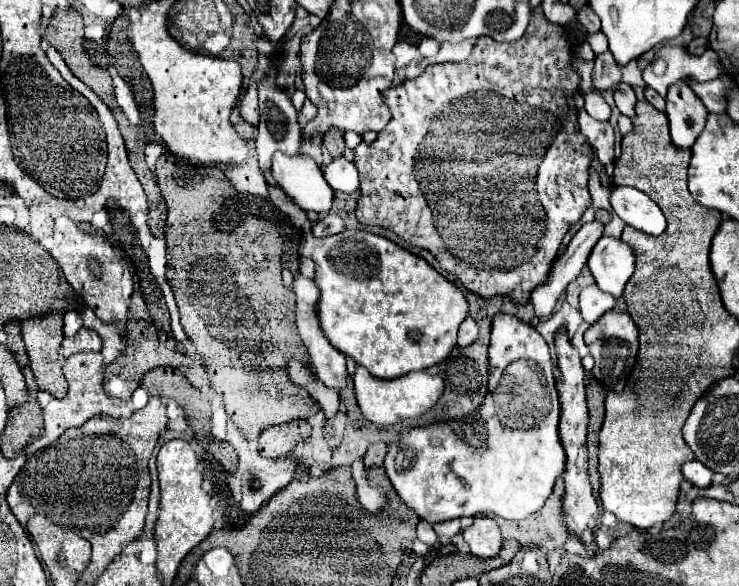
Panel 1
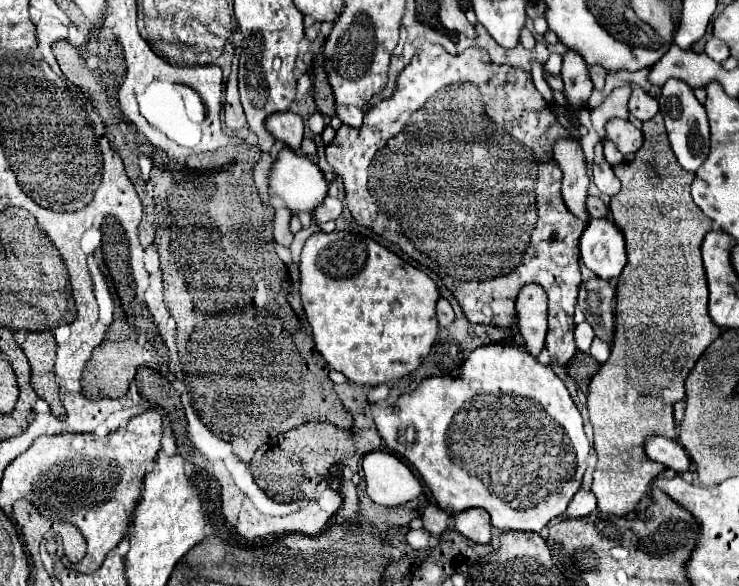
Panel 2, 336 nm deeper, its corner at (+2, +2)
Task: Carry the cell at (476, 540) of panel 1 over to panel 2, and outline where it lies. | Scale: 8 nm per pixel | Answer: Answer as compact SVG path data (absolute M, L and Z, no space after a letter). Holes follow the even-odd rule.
M470 508L456 514L456 530L478 544L490 542L490 516L482 508Z

